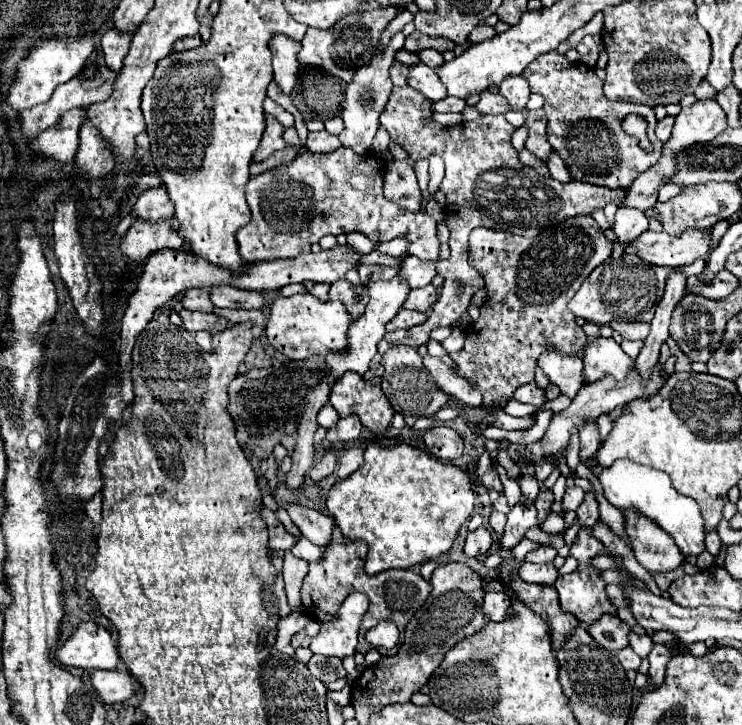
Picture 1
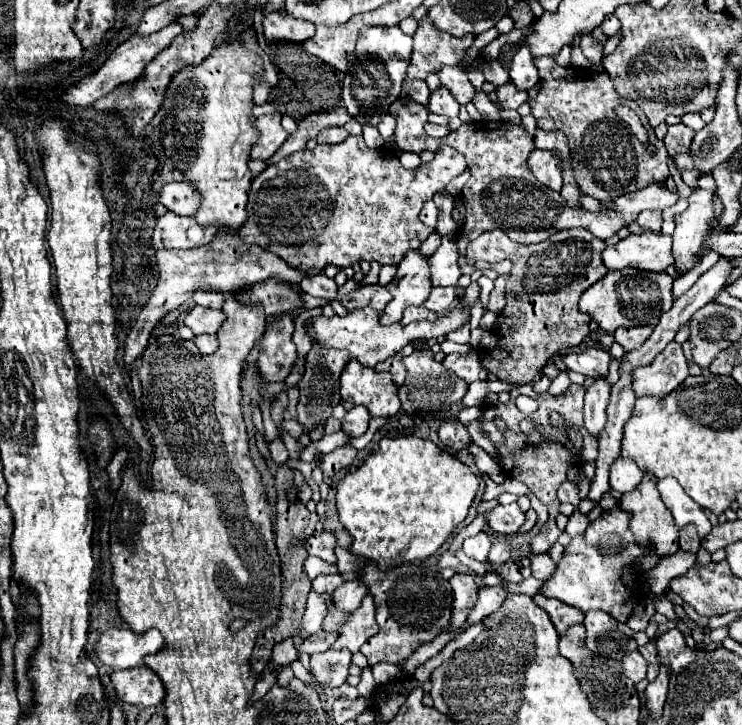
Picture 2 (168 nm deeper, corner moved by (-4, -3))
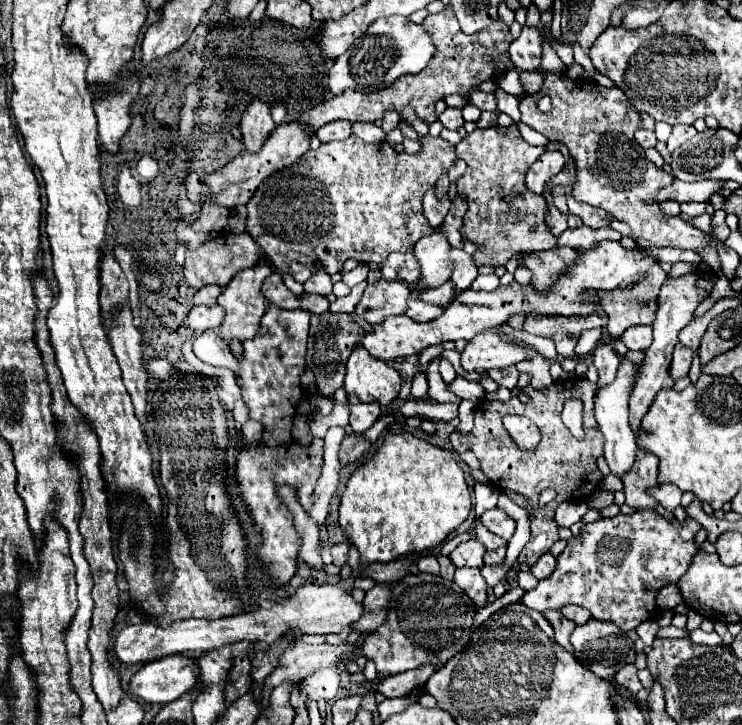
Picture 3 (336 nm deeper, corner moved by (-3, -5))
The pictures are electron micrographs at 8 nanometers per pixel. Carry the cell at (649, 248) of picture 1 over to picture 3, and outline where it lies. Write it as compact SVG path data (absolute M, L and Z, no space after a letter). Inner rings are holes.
M602 240L596 242L592 250L578 250L578 258L570 264L570 268L562 274L558 274L558 280L550 290L538 292L532 284L520 286L518 282L512 282L508 286L498 286L492 292L476 292L472 288L462 290L454 302L444 310L444 314L430 322L414 322L408 316L390 316L384 324L378 324L372 334L366 334L362 340L362 346L378 360L390 362L400 356L412 356L422 352L428 346L438 346L444 342L456 342L456 340L472 340L476 334L482 334L490 328L502 326L508 322L510 316L522 314L522 316L574 316L574 314L592 314L600 306L598 292L608 292L616 288L628 288L632 282L642 280L642 274L654 264L656 260L652 256L644 256L638 248L626 250L620 246L620 242ZM586 292L588 302L582 300L582 294Z

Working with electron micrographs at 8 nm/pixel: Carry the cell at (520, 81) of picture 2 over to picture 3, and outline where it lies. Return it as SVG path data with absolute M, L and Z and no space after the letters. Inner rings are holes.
M528 24L522 26L522 34L510 44L510 58L518 70L536 70L540 68L542 54L542 36L540 28L532 28Z

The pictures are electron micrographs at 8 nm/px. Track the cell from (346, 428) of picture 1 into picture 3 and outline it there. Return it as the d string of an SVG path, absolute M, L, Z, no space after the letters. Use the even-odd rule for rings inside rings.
M372 402L372 404L354 404L350 406L352 410L352 416L350 416L350 426L354 428L356 434L362 434L366 432L382 414L382 408L378 406L378 402Z

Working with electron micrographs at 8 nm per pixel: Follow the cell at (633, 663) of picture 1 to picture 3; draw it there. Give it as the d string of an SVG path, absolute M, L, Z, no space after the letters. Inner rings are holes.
M634 664L622 666L622 668L618 670L618 674L616 674L614 680L616 680L616 684L624 686L630 694L638 694L638 692L642 690L642 684L640 684L640 680L638 680L638 670L636 670Z

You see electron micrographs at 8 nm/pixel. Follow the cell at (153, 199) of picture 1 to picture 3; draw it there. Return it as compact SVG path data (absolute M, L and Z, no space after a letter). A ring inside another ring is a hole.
M292 120L292 122L280 124L274 128L274 134L270 134L270 138L266 140L266 146L262 146L262 150L258 154L250 154L248 150L238 154L224 168L220 168L214 174L208 174L204 178L204 186L212 188L212 200L220 206L236 208L236 206L248 204L262 180L266 180L270 174L294 164L308 148L310 148L310 130L306 130L306 126L302 126L302 122Z

